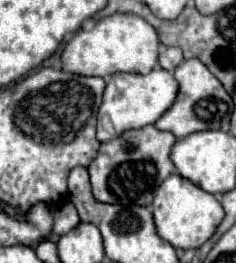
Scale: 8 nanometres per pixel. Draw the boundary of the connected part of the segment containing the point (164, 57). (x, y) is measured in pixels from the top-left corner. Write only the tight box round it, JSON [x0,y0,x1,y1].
[159,47,183,71]

